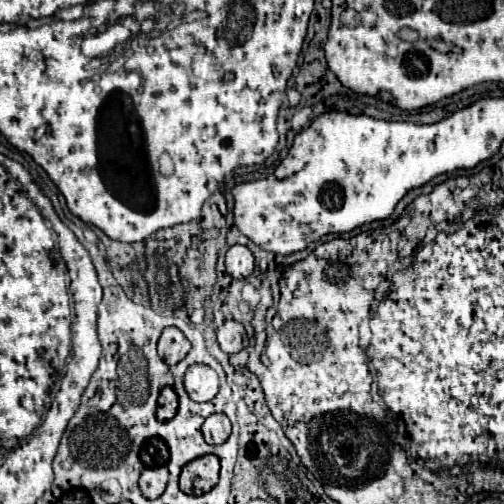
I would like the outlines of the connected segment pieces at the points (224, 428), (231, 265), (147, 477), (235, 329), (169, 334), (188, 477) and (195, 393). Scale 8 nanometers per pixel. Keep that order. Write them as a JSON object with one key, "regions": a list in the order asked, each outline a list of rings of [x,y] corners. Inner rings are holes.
{"regions":[[[[212,414],[206,418],[204,426],[202,426],[202,434],[204,434],[204,440],[208,444],[222,444],[228,440],[230,436],[230,420],[224,416],[224,414]]],[[[232,246],[226,254],[226,272],[236,280],[246,280],[254,272],[254,256],[246,246]]],[[[164,466],[148,468],[140,476],[140,490],[142,490],[142,496],[148,500],[156,500],[158,496],[162,496],[162,492],[166,490],[166,484],[168,484],[168,468]]],[[[226,320],[218,328],[218,344],[226,354],[236,354],[246,346],[244,326],[236,320]]],[[[166,328],[158,340],[158,356],[174,366],[178,364],[182,358],[186,358],[186,354],[190,352],[190,342],[188,338],[178,330],[178,328]]],[[[208,454],[208,456],[196,458],[194,462],[182,468],[180,490],[192,496],[202,496],[210,492],[218,482],[218,470],[220,470],[220,462],[216,456]]],[[[194,364],[186,372],[184,386],[194,402],[208,402],[218,394],[218,374],[206,364]]]]}

